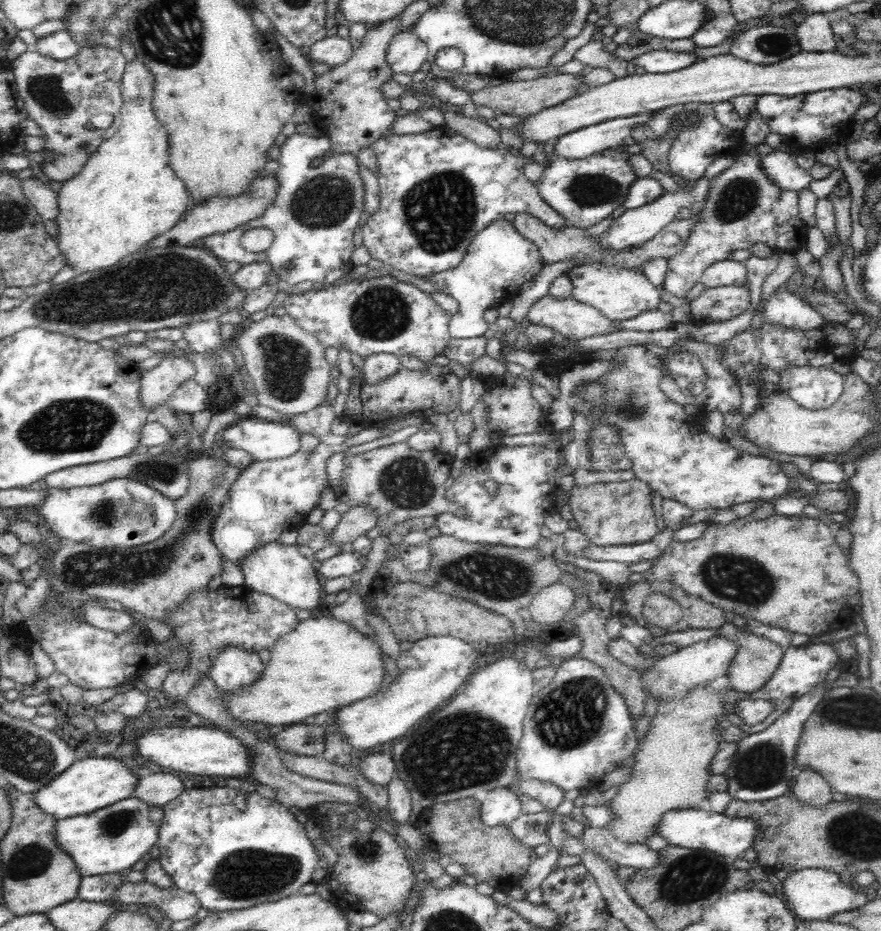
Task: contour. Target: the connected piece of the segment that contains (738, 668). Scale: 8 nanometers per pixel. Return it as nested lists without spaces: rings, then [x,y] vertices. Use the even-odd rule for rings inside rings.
[[[732,622],[724,623],[719,629],[716,629],[716,637],[718,636],[729,638],[737,646],[736,658],[728,666],[728,672],[725,677],[727,684],[734,690],[739,690],[740,692],[758,690],[766,682],[770,681],[769,679],[774,676],[774,672],[776,672],[780,662],[782,662],[784,648],[764,636],[757,636],[747,632]]]

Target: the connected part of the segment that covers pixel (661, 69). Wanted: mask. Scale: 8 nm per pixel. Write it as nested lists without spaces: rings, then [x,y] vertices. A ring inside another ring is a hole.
[[[653,51],[632,59],[649,74],[672,73],[700,62],[694,53],[676,53],[671,51]]]

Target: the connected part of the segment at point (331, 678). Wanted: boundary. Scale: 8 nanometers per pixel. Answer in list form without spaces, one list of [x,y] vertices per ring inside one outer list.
[[[330,613],[319,614],[299,621],[298,626],[282,634],[272,648],[270,664],[266,666],[264,674],[260,676],[254,686],[246,688],[242,694],[222,694],[226,696],[226,709],[242,722],[263,722],[274,726],[284,726],[302,723],[305,718],[314,714],[336,711],[343,706],[348,706],[356,700],[368,698],[376,694],[382,688],[384,682],[384,660],[382,660],[382,649],[374,639],[366,637],[354,629],[350,623],[335,619]]]

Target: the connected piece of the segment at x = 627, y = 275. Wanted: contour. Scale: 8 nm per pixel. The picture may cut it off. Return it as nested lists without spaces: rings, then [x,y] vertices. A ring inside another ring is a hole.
[[[607,264],[576,265],[567,272],[572,281],[571,296],[578,302],[583,302],[610,320],[628,320],[636,318],[641,312],[656,310],[660,304],[661,291],[637,268],[622,268]]]

